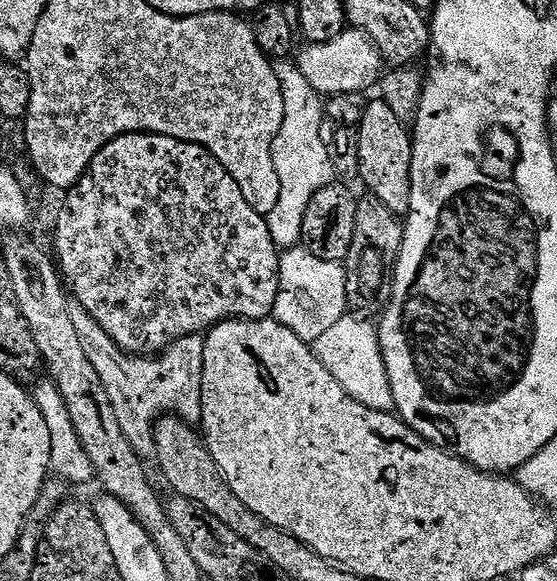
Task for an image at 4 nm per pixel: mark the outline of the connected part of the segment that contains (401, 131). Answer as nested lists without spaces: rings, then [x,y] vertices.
[[[374,97],[364,104],[361,124],[357,134],[359,153],[359,179],[369,186],[368,194],[383,201],[391,213],[398,217],[409,214],[411,205],[411,161],[413,160],[413,140],[408,126],[395,117],[394,110],[380,97]]]

